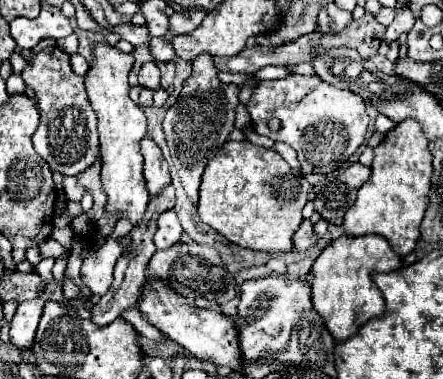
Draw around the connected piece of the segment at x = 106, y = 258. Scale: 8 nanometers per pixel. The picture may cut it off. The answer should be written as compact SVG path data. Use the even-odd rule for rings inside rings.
M125 218L119 220L115 230L107 236L107 242L103 246L91 250L83 258L79 276L81 276L83 286L87 286L93 294L103 296L105 290L109 290L109 286L113 282L113 266L123 252L117 238L123 236L123 234L129 234L131 230L133 230L133 224L125 222Z

